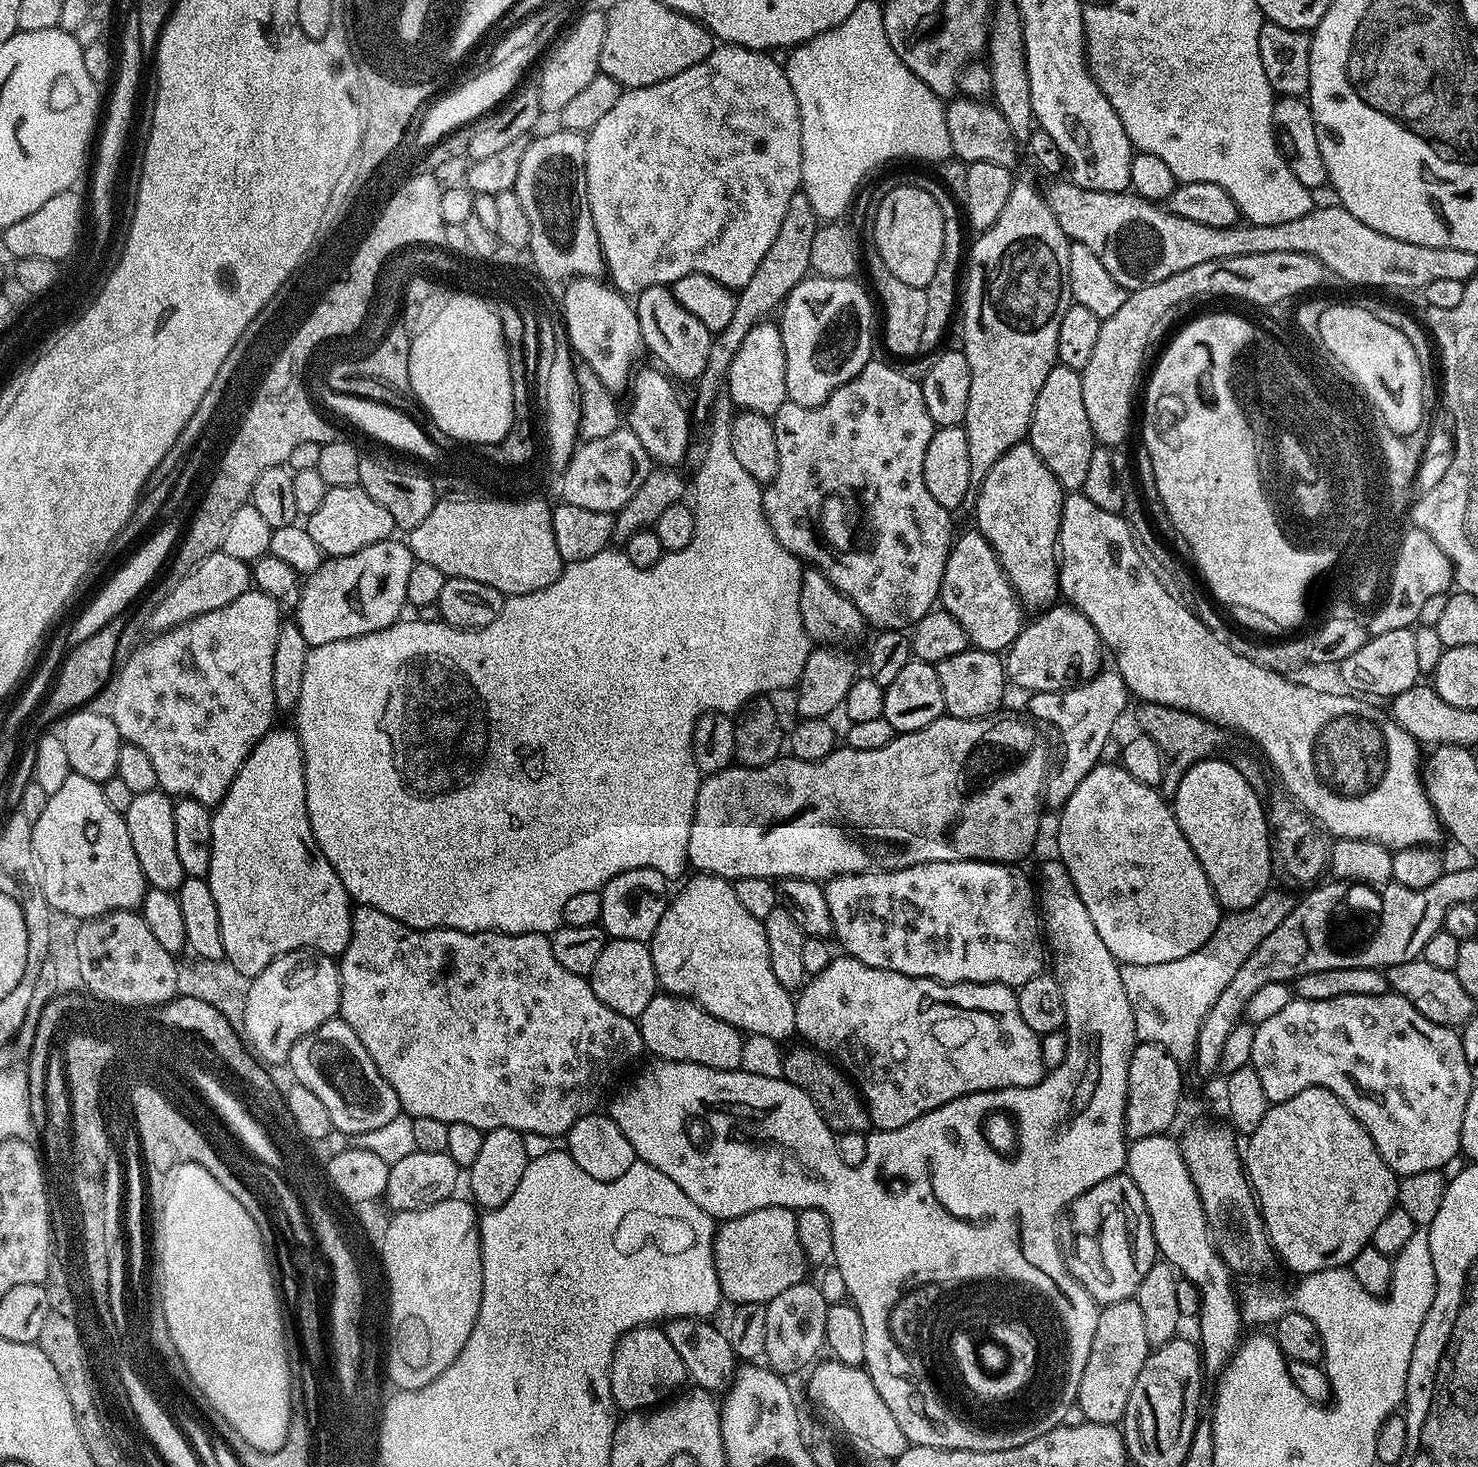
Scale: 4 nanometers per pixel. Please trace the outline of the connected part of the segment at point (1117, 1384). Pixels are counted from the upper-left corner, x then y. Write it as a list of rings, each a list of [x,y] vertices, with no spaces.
[[[1135,1298],[1100,1308],[1094,1342],[1090,1342],[1090,1358],[1086,1358],[1086,1370],[1082,1370],[1076,1395],[1076,1403],[1087,1423],[1119,1425],[1123,1421],[1130,1390],[1134,1390],[1134,1382],[1138,1382],[1138,1374],[1142,1374],[1149,1351],[1142,1310]]]

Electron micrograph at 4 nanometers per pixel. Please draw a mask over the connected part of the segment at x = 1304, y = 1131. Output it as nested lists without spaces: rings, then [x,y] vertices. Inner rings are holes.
[[[1307,1088],[1302,1090],[1302,1094],[1294,1094],[1294,1098],[1286,1098],[1286,1102],[1273,1104],[1266,1110],[1266,1118],[1254,1130],[1252,1135],[1247,1137],[1246,1143],[1242,1148],[1242,1159],[1244,1161],[1244,1172],[1248,1176],[1248,1181],[1252,1187],[1253,1194],[1256,1195],[1256,1203],[1260,1206],[1260,1217],[1264,1220],[1264,1228],[1268,1232],[1268,1241],[1272,1244],[1272,1251],[1289,1268],[1296,1272],[1297,1277],[1309,1276],[1318,1270],[1330,1270],[1331,1268],[1343,1268],[1351,1265],[1352,1259],[1361,1252],[1363,1248],[1369,1247],[1372,1242],[1372,1235],[1376,1227],[1390,1214],[1390,1210],[1397,1207],[1396,1203],[1396,1185],[1398,1177],[1392,1171],[1392,1167],[1384,1161],[1382,1154],[1374,1146],[1366,1126],[1346,1110],[1344,1103],[1330,1090],[1325,1088]]]

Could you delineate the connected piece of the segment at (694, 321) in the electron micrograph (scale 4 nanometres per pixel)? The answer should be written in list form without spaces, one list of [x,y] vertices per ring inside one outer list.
[[[662,284],[650,286],[639,293],[635,297],[634,307],[644,347],[656,355],[655,363],[677,381],[699,381],[702,370],[706,370],[706,358],[710,358],[712,331],[702,326],[702,322],[698,322],[698,318],[694,318],[694,314],[690,314],[690,310],[686,310],[678,298],[674,298],[671,287]]]

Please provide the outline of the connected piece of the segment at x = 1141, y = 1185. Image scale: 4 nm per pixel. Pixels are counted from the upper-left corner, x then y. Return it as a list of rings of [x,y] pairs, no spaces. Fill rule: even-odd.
[[[1171,1135],[1151,1136],[1150,1138],[1138,1138],[1128,1145],[1128,1163],[1126,1174],[1138,1186],[1142,1198],[1146,1202],[1146,1210],[1150,1214],[1152,1233],[1156,1239],[1156,1251],[1167,1263],[1176,1269],[1183,1279],[1194,1282],[1194,1286],[1200,1291],[1200,1340],[1198,1347],[1202,1357],[1202,1368],[1205,1373],[1213,1372],[1219,1374],[1235,1354],[1236,1349],[1242,1343],[1240,1328],[1240,1305],[1238,1303],[1238,1292],[1232,1289],[1233,1273],[1229,1266],[1219,1254],[1216,1247],[1212,1245],[1212,1234],[1208,1230],[1206,1214],[1202,1210],[1202,1202],[1198,1198],[1198,1190],[1190,1178],[1190,1170],[1186,1170],[1186,1162],[1180,1153],[1179,1143],[1171,1140]]]

